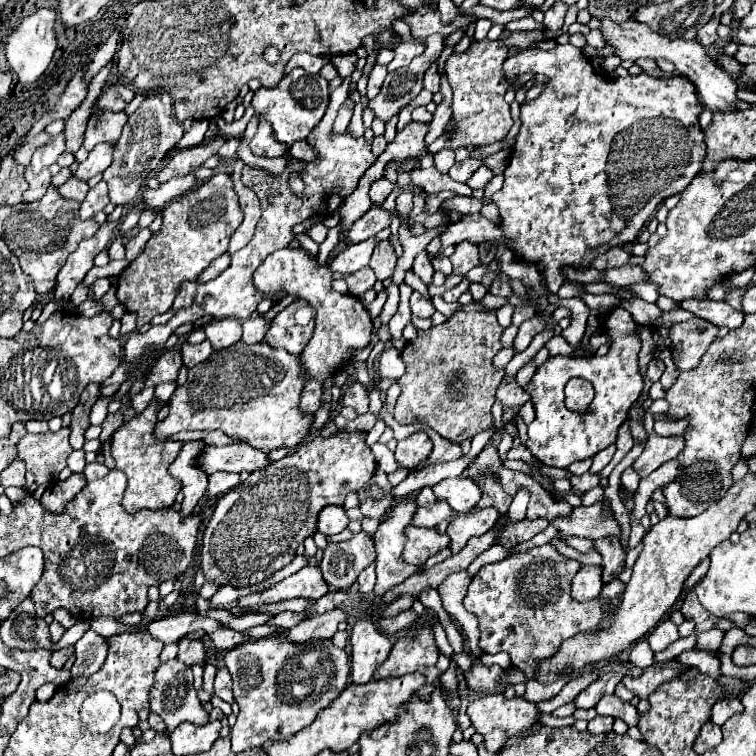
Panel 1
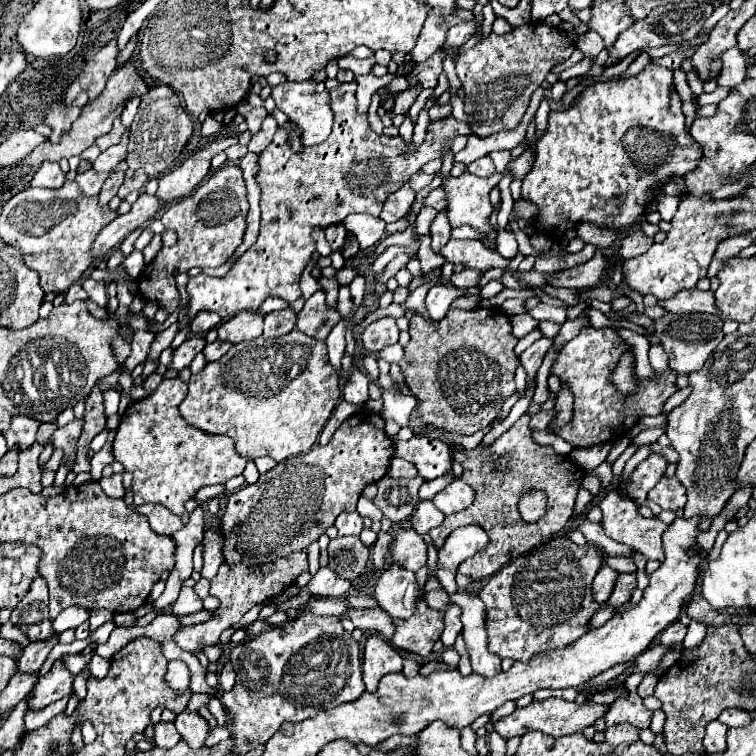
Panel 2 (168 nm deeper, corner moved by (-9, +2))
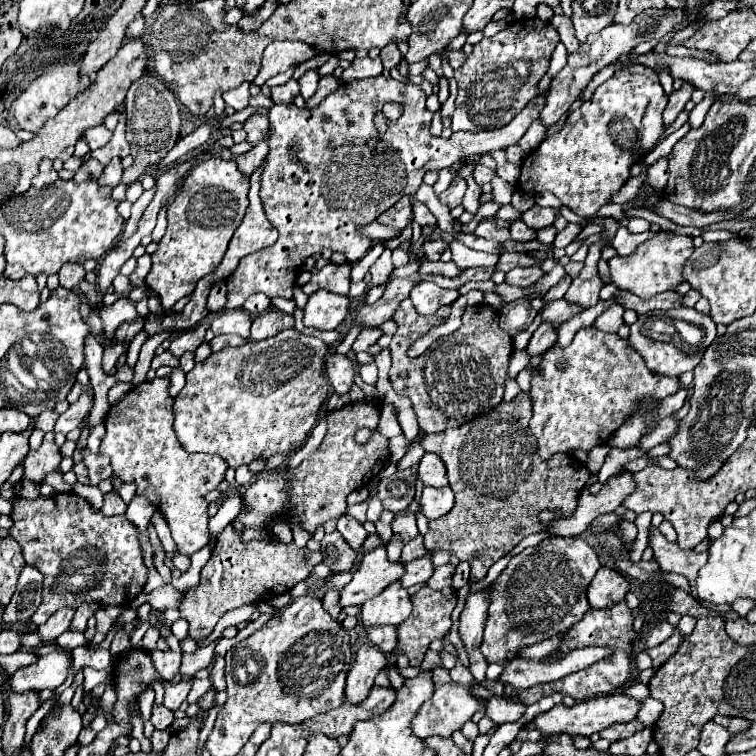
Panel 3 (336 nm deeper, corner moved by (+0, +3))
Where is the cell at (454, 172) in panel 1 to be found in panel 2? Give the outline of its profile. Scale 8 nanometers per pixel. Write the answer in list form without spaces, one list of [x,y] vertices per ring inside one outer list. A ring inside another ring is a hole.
[[[485,156],[485,158],[479,158],[479,160],[471,162],[467,166],[467,172],[473,172],[475,176],[481,176],[481,178],[489,178],[495,172],[495,164],[489,156]]]

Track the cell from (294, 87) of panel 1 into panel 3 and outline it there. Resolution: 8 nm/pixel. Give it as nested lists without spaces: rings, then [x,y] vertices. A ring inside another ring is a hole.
[[[290,79],[286,85],[278,85],[278,87],[272,87],[272,101],[274,103],[292,103],[294,97],[298,95],[298,83],[294,79]]]

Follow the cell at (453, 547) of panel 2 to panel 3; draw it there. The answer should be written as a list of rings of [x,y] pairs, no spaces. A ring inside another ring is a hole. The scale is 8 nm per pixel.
[[[428,551],[424,557],[406,563],[406,575],[400,579],[400,583],[404,587],[412,587],[416,583],[426,583],[430,579],[430,575],[434,573],[432,555],[434,555],[434,551]]]

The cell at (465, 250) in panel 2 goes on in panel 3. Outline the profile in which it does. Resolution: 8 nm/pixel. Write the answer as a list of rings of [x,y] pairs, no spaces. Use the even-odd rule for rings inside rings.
[[[438,239],[438,241],[428,241],[424,247],[422,247],[422,253],[430,259],[430,261],[438,261],[440,259],[440,253],[448,247],[446,241]]]

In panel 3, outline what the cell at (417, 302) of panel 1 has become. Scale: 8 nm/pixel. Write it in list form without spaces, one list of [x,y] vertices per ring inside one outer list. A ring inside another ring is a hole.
[[[430,281],[418,283],[410,293],[410,299],[420,315],[434,315],[440,307],[454,303],[458,297],[460,293],[456,289],[442,289]]]

